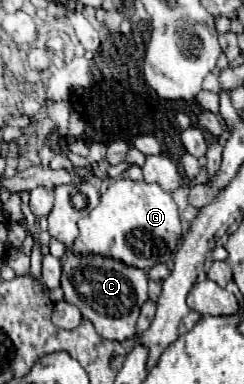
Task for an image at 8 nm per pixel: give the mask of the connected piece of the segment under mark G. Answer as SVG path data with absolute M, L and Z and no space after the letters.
M125 177L113 181L101 195L99 205L79 221L79 237L71 251L77 257L95 253L99 257L115 257L137 269L151 269L171 259L179 239L181 221L171 193L163 191L157 183L131 181Z

